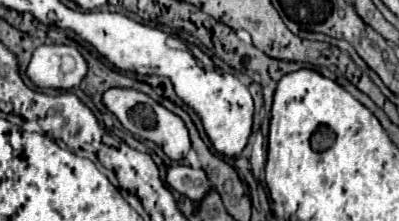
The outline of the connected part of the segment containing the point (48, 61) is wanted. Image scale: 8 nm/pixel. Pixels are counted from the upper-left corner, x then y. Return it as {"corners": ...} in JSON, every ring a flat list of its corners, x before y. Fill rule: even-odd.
{"corners":[[42,45,34,51,26,75,42,89,72,89,82,83,88,65,70,45]]}

